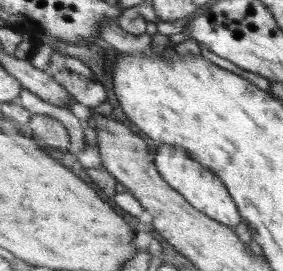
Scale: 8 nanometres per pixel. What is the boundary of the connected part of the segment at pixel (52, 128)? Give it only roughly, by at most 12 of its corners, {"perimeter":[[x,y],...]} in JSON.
{"perimeter":[[49,115],[31,116],[32,137],[47,146],[71,147],[66,126]]}

